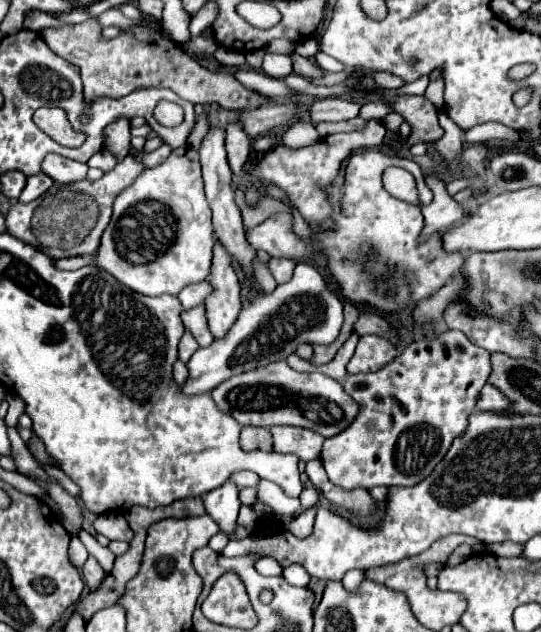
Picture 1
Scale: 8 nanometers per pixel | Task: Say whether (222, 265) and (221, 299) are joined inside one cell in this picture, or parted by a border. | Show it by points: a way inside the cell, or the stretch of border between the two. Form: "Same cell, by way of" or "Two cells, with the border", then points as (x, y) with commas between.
Same cell, by way of (221, 283)

